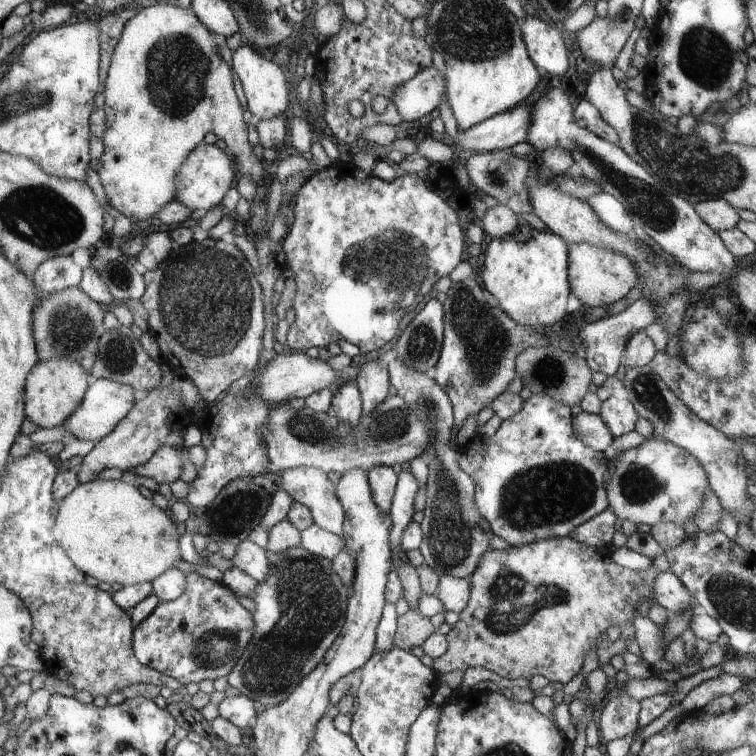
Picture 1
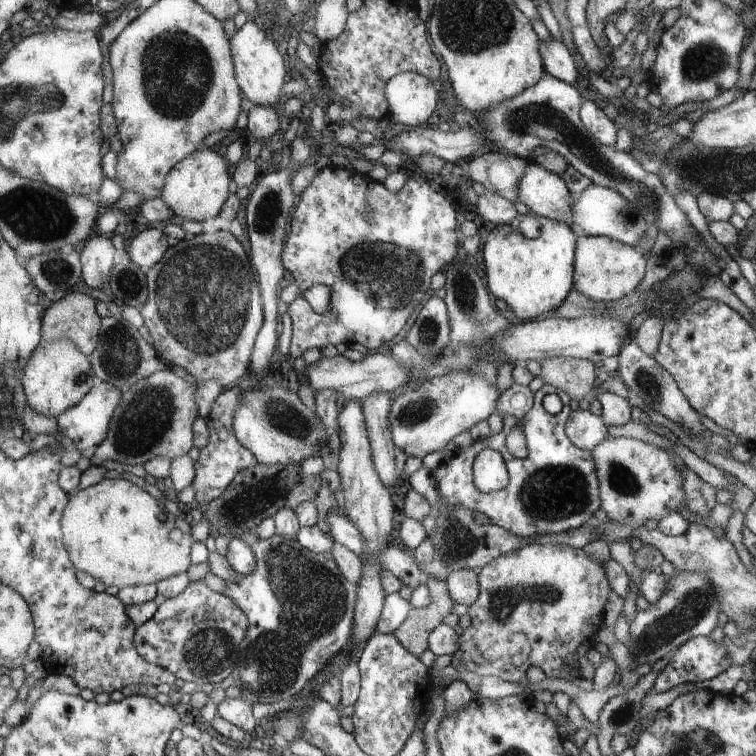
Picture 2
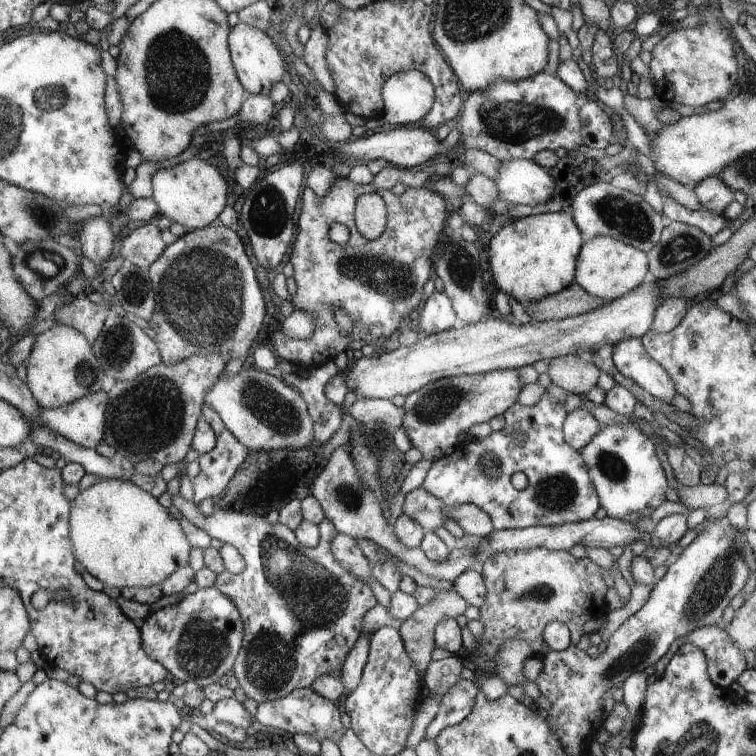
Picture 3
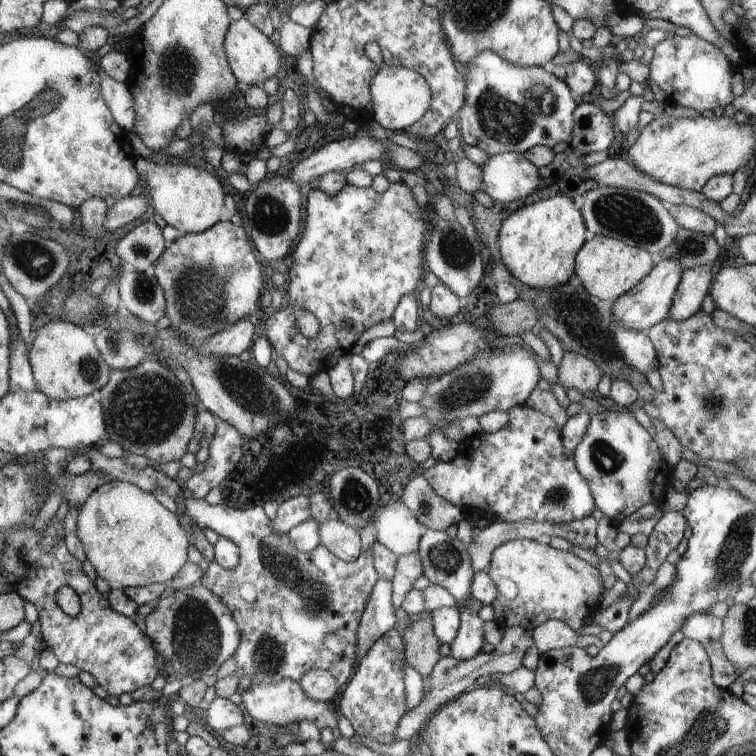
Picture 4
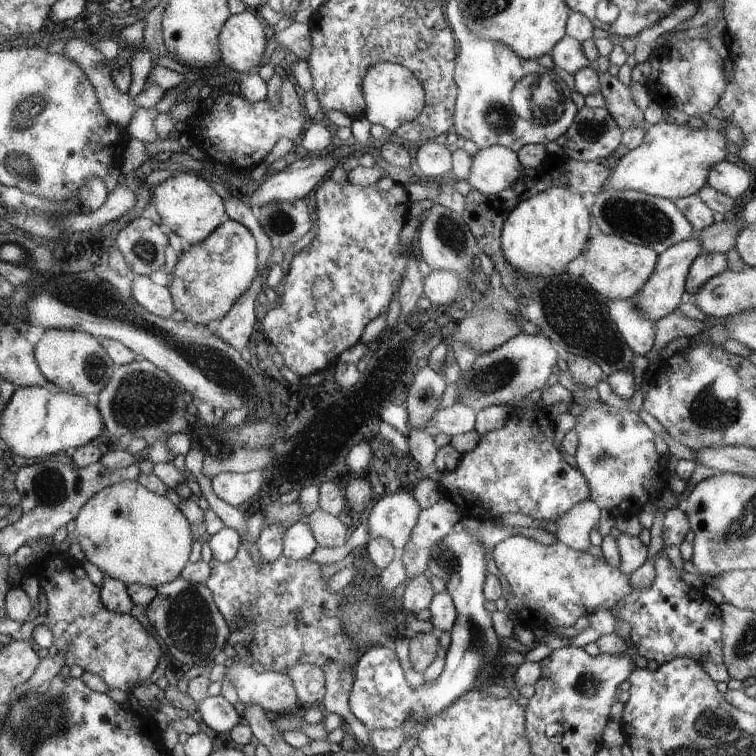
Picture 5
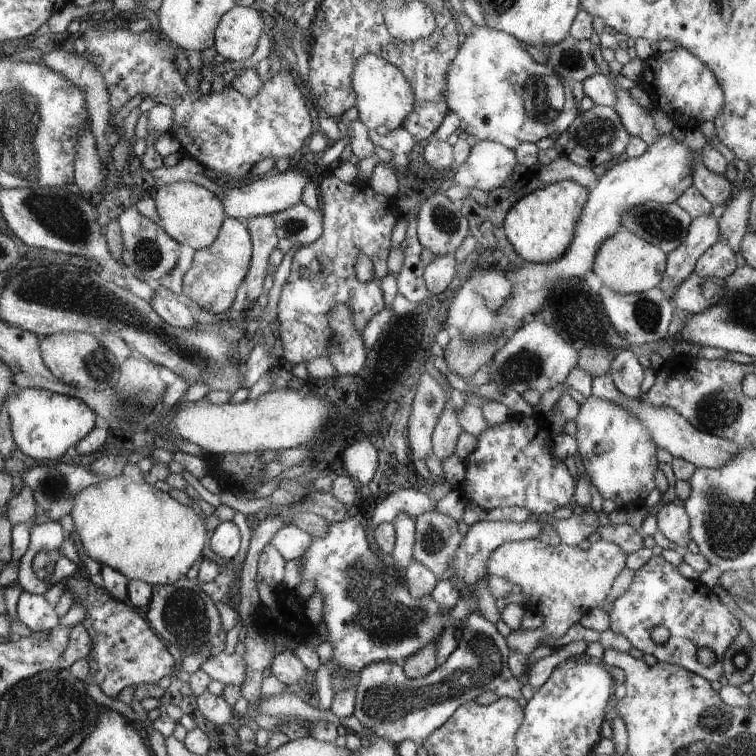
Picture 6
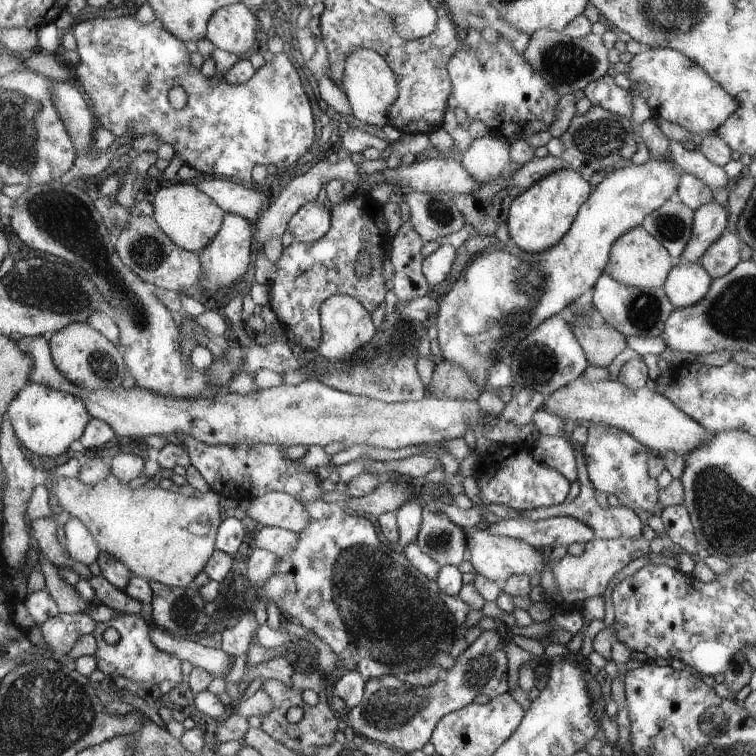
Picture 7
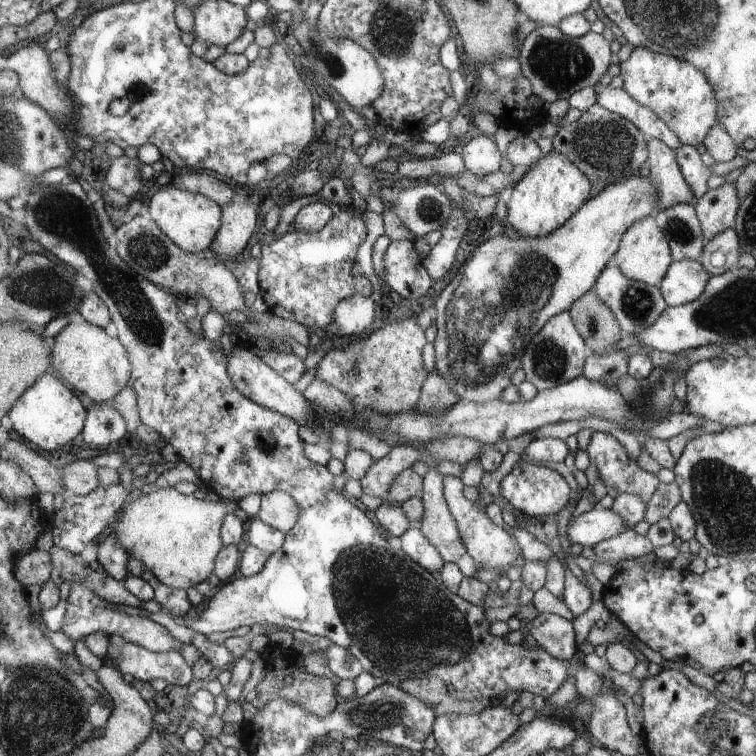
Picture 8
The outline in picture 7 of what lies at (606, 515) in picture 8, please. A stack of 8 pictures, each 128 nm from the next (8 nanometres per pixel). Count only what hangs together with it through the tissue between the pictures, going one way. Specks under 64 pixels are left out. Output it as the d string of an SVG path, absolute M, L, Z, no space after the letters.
M553 516L538 521L530 521L519 517L500 519L487 526L488 533L494 536L525 540L526 544L533 544L536 548L542 546L570 546L574 542L587 544L596 534L584 522L569 516Z

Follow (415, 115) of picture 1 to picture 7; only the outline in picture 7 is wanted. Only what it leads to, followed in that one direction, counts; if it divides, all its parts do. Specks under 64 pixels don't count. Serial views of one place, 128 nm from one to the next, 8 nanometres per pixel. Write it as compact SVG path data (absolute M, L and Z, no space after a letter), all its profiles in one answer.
M353 47L341 60L341 69L343 74L339 87L346 92L352 115L374 126L384 127L389 124L391 109L400 94L400 82L385 57L372 49Z

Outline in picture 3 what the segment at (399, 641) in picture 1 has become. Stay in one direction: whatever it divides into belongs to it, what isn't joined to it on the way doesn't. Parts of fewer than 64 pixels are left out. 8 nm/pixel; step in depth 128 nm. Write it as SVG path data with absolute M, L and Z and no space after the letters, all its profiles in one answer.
M453 588L435 591L435 598L420 605L398 628L402 640L405 640L410 660L413 660L422 674L432 662L432 652L436 648L434 629L438 623L451 616L456 618L460 614L466 615L469 608L468 602Z

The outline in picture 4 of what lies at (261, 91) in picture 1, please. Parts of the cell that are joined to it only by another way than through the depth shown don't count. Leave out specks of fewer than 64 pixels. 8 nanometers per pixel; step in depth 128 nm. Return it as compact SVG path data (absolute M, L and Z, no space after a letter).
M244 17L234 21L233 26L229 27L228 34L225 36L224 50L239 83L260 87L266 79L276 76L282 70L282 54L270 39Z

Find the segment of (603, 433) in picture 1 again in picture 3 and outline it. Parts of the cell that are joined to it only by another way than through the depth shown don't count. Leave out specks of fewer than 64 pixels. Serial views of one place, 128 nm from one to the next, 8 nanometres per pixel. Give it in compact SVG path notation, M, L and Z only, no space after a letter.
M578 407L565 418L565 440L582 450L600 432L600 425L588 410Z

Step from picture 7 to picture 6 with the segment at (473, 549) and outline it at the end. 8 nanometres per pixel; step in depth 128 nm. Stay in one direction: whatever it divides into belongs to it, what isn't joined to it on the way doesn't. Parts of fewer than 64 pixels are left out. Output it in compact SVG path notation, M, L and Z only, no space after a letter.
M536 538L514 540L501 544L488 555L484 568L486 575L502 577L515 584L524 596L530 596L530 604L534 604L536 612L544 618L540 628L524 629L517 635L512 633L506 637L510 652L531 658L532 652L548 638L564 636L574 624L580 622L584 613L592 608L601 608L616 576L624 570L629 554L604 539L591 544L588 550L582 550L562 543L548 546Z

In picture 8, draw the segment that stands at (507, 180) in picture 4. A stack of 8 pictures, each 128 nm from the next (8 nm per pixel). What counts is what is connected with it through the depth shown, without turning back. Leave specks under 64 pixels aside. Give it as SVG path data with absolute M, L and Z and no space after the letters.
M483 133L465 144L461 155L466 170L476 176L500 171L502 158L504 157L504 154L496 146L494 139Z

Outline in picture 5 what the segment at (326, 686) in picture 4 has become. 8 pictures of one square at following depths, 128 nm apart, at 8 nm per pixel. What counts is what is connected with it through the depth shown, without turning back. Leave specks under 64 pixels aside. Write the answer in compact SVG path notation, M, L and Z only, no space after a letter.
M292 664L292 668L283 672L292 680L299 702L321 705L326 694L326 680L323 668L313 664Z

